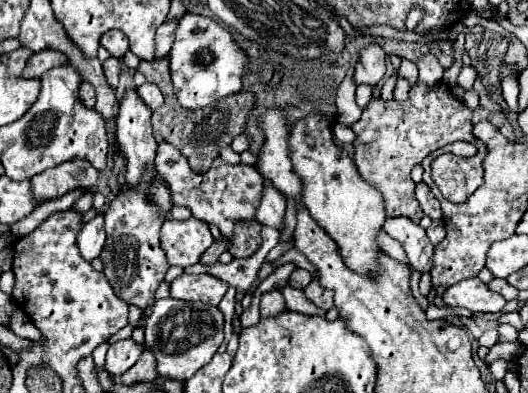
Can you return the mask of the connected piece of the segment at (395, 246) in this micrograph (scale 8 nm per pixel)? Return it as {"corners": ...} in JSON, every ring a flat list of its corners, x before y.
{"corners":[[379,233,379,243,381,243,381,247,383,247,383,253,385,255,389,255,389,257,393,257,395,261,401,261,403,265,409,265,409,261,407,261,407,257,405,257,405,251,401,249,401,243,399,241,395,241,393,237,389,237,387,233]]}

